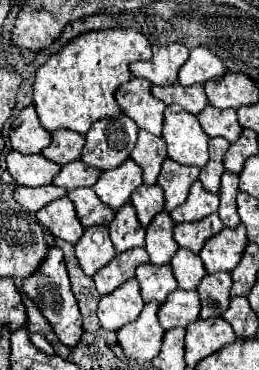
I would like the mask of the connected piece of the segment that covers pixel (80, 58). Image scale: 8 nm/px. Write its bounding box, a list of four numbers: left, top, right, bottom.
[33,29,151,135]

